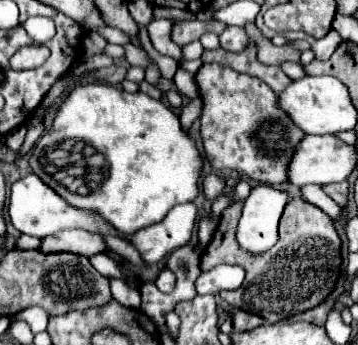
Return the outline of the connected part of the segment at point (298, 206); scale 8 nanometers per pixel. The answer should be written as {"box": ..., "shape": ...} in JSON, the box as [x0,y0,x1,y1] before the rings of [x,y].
{"box":[201,198,341,322],"shape":[[[293,198],[285,206],[285,214],[279,224],[279,242],[265,254],[251,256],[237,252],[235,228],[241,208],[243,204],[233,202],[223,210],[213,240],[201,254],[203,270],[219,264],[235,264],[245,270],[243,284],[233,292],[221,292],[221,298],[237,310],[263,316],[267,322],[281,322],[325,302],[341,276],[341,236],[331,218],[325,212],[315,212],[315,208],[305,200]]]}

